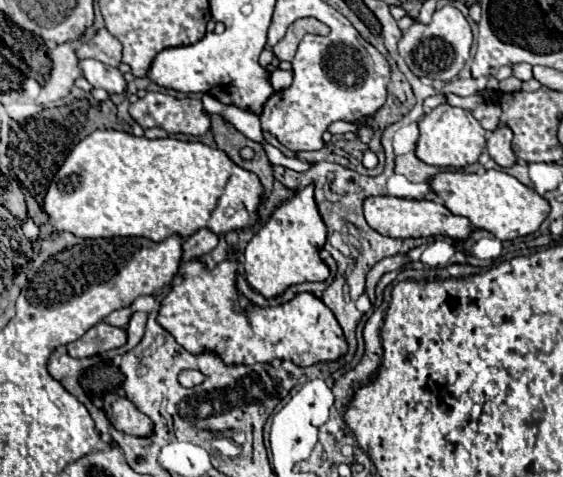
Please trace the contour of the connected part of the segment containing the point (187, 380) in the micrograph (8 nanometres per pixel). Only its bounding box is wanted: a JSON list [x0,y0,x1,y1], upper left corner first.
[178,371,204,387]

